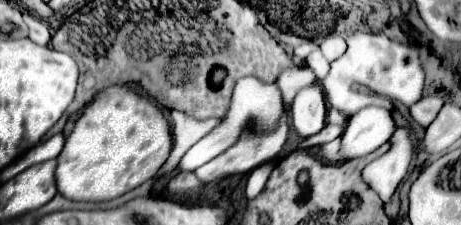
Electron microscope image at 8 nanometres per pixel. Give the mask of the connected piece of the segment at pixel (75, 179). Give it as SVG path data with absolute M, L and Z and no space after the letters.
M110 86L84 108L58 156L58 192L76 202L118 198L146 180L166 162L172 148L170 126L160 108L128 86Z

